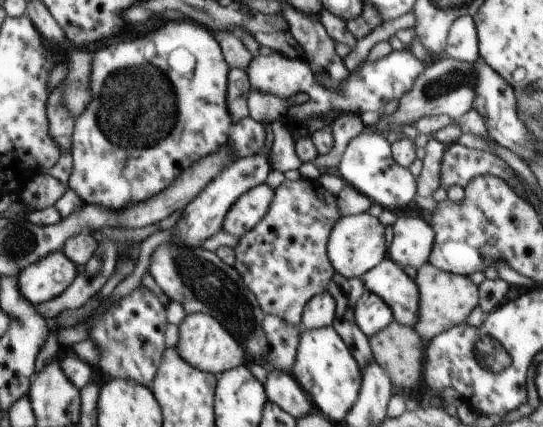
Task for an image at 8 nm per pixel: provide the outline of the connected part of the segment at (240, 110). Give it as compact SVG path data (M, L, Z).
M236 68L228 72L227 104L233 121L250 117L247 106L250 88L247 73L243 69Z

